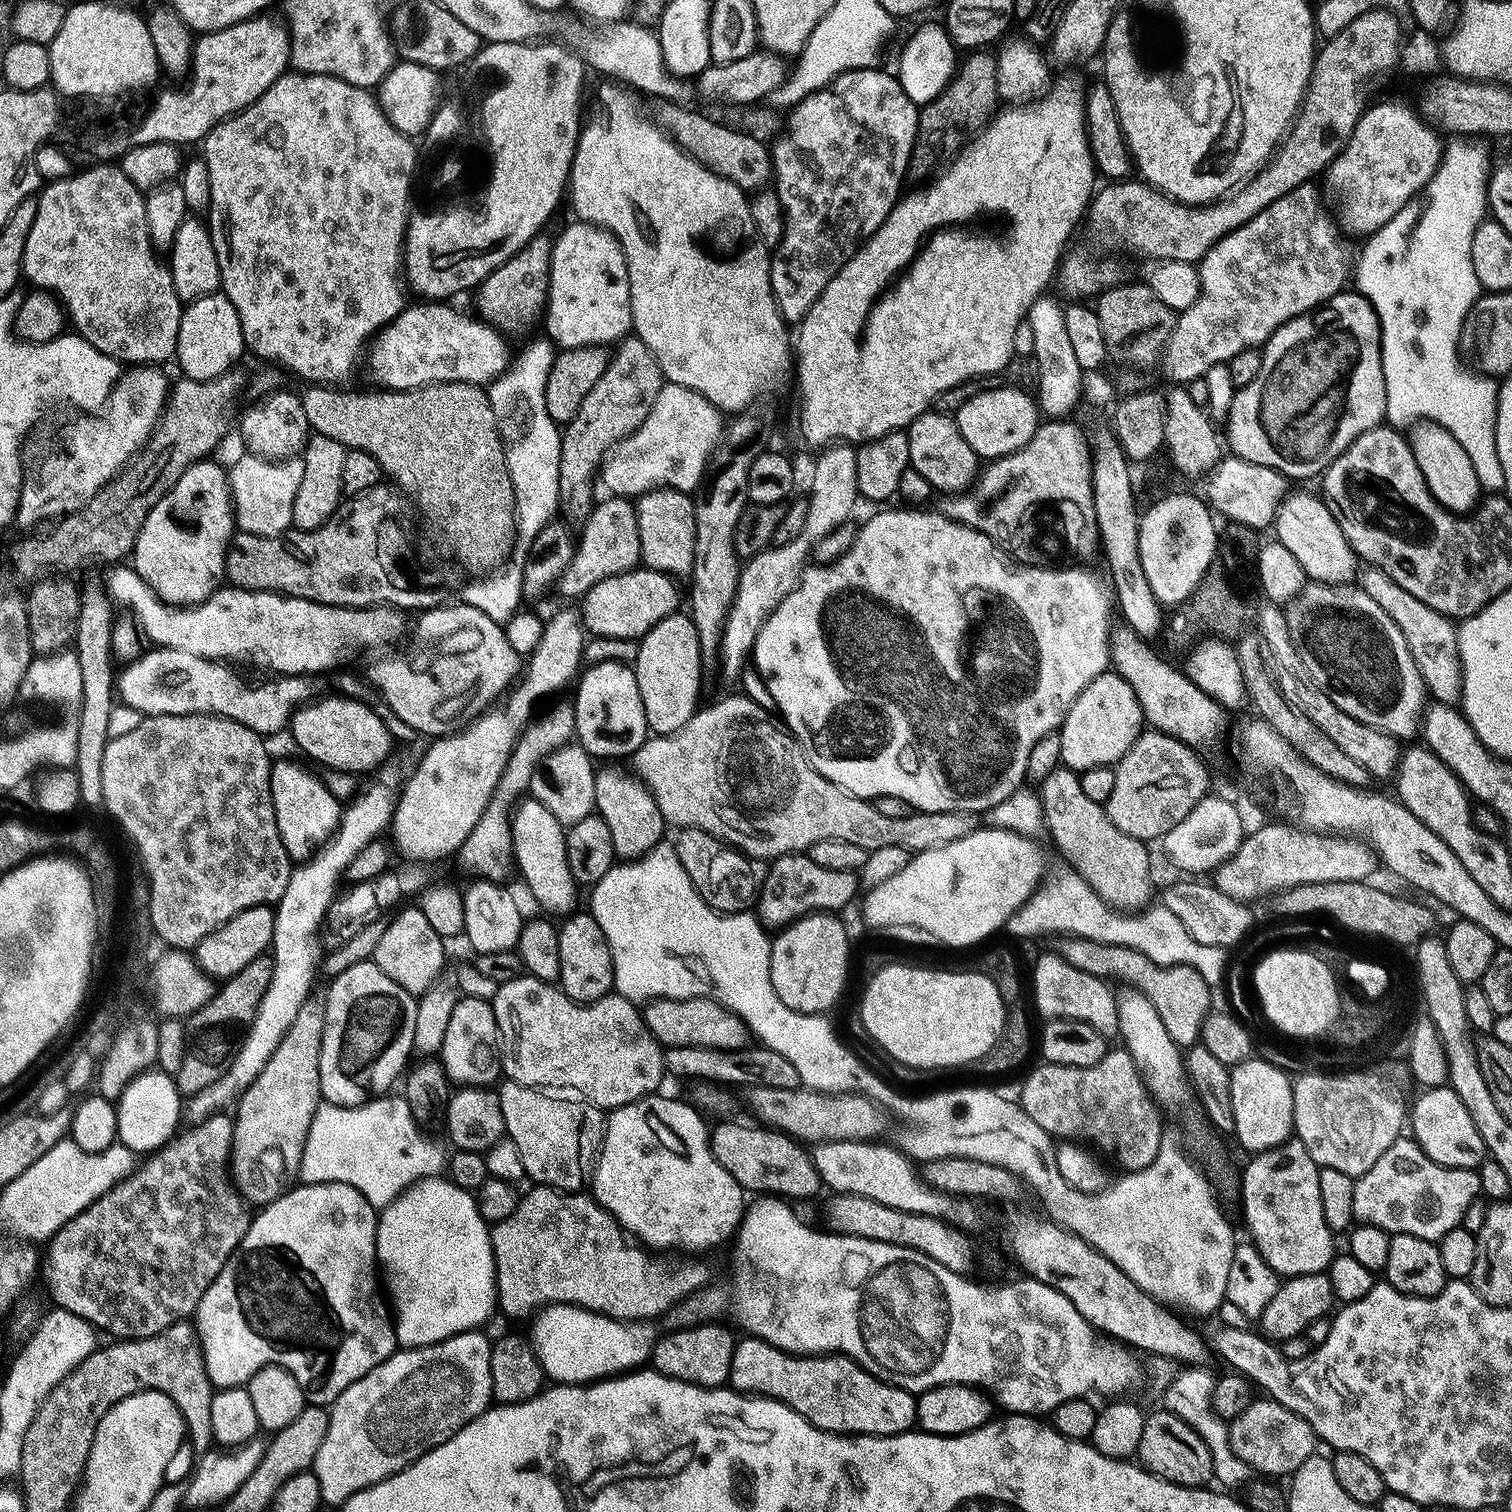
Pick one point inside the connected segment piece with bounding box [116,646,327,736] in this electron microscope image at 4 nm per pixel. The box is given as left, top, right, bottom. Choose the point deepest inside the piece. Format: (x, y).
(163, 682)

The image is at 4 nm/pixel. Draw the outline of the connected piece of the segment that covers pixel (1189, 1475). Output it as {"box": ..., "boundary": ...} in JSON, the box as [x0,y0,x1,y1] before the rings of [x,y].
{"box":[1136,1410,1213,1488],"boundary":[[[1159,1410],[1160,1412],[1149,1411],[1144,1417],[1142,1426],[1142,1442],[1138,1442],[1136,1456],[1139,1463],[1146,1471],[1154,1476],[1161,1476],[1172,1484],[1181,1484],[1183,1488],[1202,1488],[1213,1483],[1212,1463],[1210,1462],[1210,1450],[1206,1450],[1206,1442],[1196,1433],[1181,1416],[1175,1416],[1173,1412]]]}

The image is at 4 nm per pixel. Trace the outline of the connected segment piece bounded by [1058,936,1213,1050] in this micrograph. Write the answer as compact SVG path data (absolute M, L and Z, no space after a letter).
M1069 936L1061 941L1059 955L1078 970L1109 981L1121 980L1124 986L1141 992L1154 1006L1154 1010L1158 1010L1158 1018L1162 1018L1166 1034L1170 1034L1170 1038L1181 1050L1188 1050L1199 1041L1202 1022L1213 1007L1213 989L1204 981L1202 974L1198 974L1198 970L1188 964L1159 964L1146 958L1146 954L1126 946L1099 944L1076 936Z

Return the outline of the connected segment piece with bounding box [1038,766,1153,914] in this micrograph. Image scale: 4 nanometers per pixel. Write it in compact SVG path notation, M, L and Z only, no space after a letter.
M1063 766L1055 768L1040 782L1038 795L1043 806L1046 832L1053 836L1061 854L1070 860L1069 865L1111 908L1119 908L1121 912L1135 914L1153 903L1152 872L1147 850L1149 847L1145 841L1134 839L1114 826L1106 814L1105 807L1091 801L1083 793L1079 773L1075 769Z

